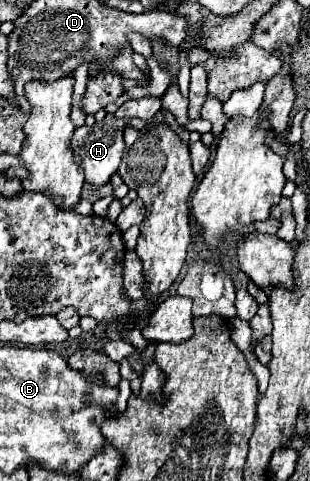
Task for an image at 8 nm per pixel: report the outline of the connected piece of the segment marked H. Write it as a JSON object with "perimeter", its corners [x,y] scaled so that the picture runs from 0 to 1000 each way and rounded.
{"perimeter":[[[345,235],[345,243],[326,256],[306,260],[268,260],[235,281],[235,314],[248,314],[248,343],[274,356],[274,376],[326,389],[358,376],[358,368],[377,360],[377,347],[390,339],[397,318],[397,264],[403,252],[377,247],[365,235]]]}

